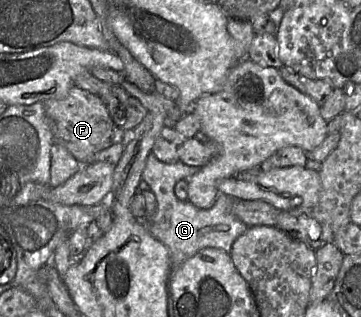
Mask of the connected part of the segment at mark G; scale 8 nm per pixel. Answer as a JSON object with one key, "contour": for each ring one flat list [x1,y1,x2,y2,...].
{"contour":[[153,152,146,159,142,179,154,193,157,206,152,216,139,220,154,238,169,249,172,271,203,248,222,249,230,254,234,241,249,227,233,215,231,211,233,198,224,193,218,194,215,204,209,209,197,208,189,201,181,201,176,197,174,192,176,183,182,179,188,180,200,169,181,161,164,163,158,160]]}

